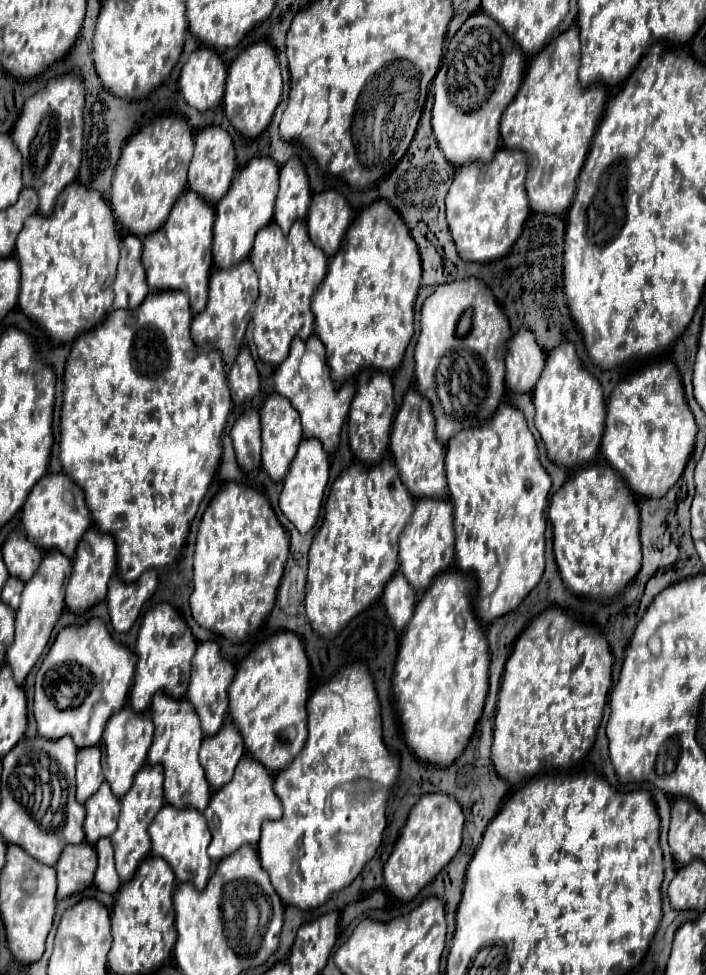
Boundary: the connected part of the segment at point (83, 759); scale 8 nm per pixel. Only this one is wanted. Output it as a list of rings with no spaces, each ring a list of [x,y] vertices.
[[[99,746],[81,748],[77,752],[77,776],[75,778],[77,778],[77,802],[85,804],[87,798],[91,798],[105,780],[101,772]]]

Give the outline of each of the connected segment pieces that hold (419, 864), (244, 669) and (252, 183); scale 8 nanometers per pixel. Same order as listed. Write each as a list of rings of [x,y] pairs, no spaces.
[[[447,794],[421,796],[421,800],[413,806],[407,824],[403,826],[397,844],[383,866],[385,888],[397,902],[411,902],[449,864],[461,846],[463,822],[465,816],[455,798],[449,798]]]
[[[277,632],[263,640],[239,664],[237,678],[229,688],[229,716],[237,730],[241,730],[245,750],[251,758],[263,764],[271,774],[281,772],[303,750],[307,738],[307,698],[309,698],[309,660],[301,640],[293,632]]]
[[[257,156],[241,172],[235,174],[229,194],[215,206],[215,228],[213,228],[213,264],[217,268],[229,268],[249,258],[255,234],[273,222],[273,206],[279,188],[279,166],[273,158]]]

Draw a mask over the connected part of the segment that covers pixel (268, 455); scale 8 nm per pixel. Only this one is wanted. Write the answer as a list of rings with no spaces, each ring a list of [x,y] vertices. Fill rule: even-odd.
[[[271,394],[261,408],[261,440],[263,440],[263,470],[269,474],[273,482],[283,482],[289,466],[297,454],[297,446],[303,440],[301,420],[297,410],[291,406],[287,398],[279,394]]]

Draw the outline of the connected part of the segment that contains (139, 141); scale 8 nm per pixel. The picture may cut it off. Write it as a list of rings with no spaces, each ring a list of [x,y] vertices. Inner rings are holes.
[[[165,116],[141,128],[123,146],[111,188],[111,208],[117,222],[129,232],[143,238],[165,224],[169,210],[179,194],[187,188],[187,168],[193,156],[193,130],[185,118]]]

